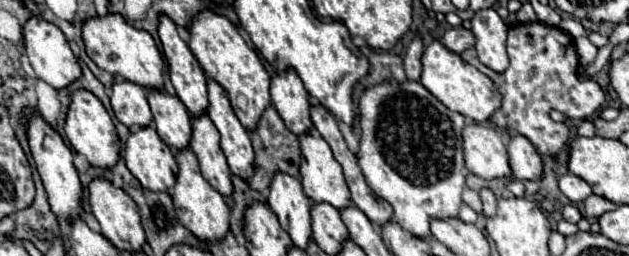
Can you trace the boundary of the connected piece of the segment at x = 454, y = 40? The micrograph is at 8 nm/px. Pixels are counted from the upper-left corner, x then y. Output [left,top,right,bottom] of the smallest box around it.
[442,26,476,54]

